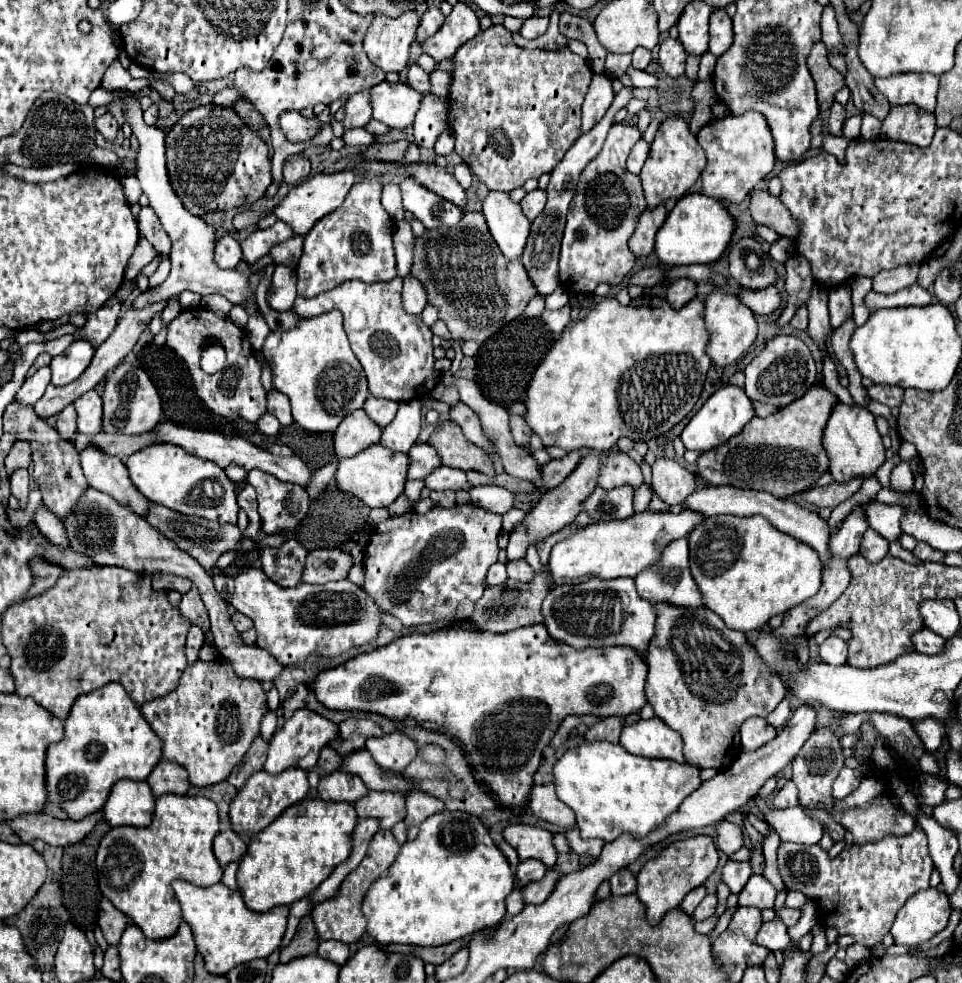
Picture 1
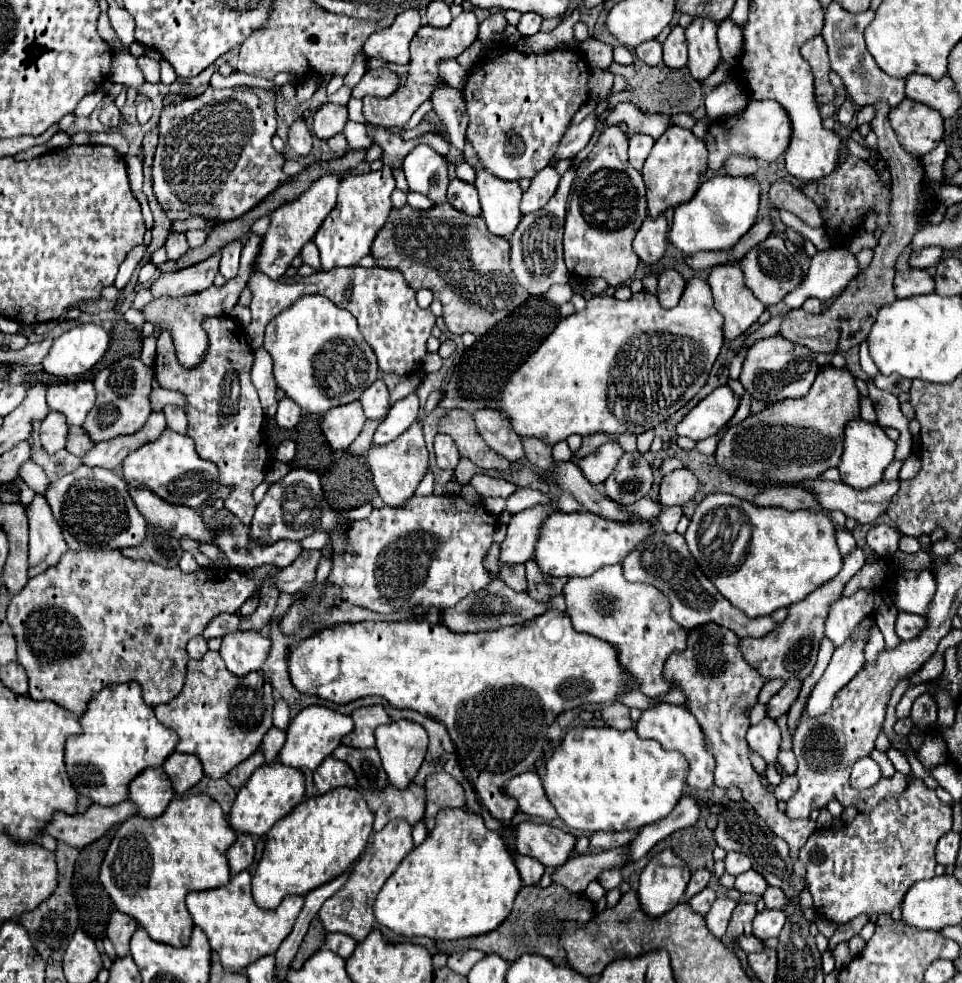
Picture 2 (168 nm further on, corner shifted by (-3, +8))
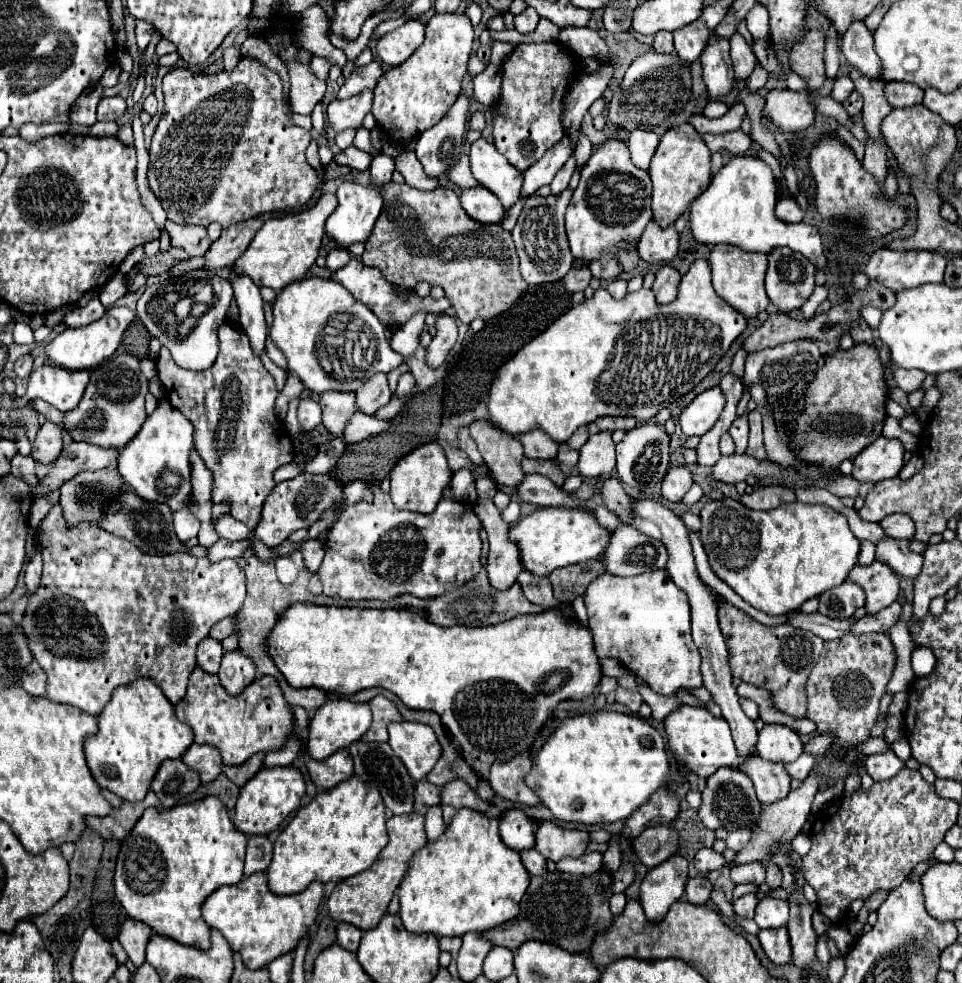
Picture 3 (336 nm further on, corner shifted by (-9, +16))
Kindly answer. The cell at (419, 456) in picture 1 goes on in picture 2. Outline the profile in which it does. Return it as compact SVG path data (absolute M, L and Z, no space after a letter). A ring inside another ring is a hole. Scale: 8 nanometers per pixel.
M436 434L434 450L436 450L436 462L440 468L450 468L450 470L456 468L460 460L460 452L448 434Z

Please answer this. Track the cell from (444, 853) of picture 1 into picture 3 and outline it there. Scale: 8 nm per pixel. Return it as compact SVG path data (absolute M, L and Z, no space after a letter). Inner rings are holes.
M462 808L456 812L444 834L428 842L408 864L408 872L398 886L400 918L408 932L432 932L436 936L464 936L466 932L484 932L496 928L520 912L520 900L528 888L530 876L516 850L510 850L498 834L498 818Z

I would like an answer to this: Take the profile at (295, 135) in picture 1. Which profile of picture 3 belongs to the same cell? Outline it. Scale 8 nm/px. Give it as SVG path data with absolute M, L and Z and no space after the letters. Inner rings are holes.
M372 90L360 92L346 100L332 100L328 104L328 124L334 132L342 132L346 128L358 128L364 116L372 106Z

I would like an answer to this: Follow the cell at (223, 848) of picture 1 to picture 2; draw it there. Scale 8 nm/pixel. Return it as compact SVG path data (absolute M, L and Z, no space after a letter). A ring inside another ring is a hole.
M238 834L236 842L228 850L228 862L230 862L232 876L240 874L242 870L248 870L254 864L254 854L256 854L256 846L254 846L252 836Z

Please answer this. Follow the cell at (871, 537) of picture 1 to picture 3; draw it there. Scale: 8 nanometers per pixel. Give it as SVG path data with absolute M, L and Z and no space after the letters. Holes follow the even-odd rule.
M890 514L880 522L880 526L890 538L912 538L914 536L914 522L906 514Z

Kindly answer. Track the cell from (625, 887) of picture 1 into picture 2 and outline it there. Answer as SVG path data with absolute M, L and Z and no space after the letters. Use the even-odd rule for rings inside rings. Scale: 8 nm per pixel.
M612 868L612 870L604 870L604 872L600 872L596 880L598 880L604 888L610 888L610 890L612 890L612 888L618 888L622 876L620 876L620 870L618 870L618 868Z

